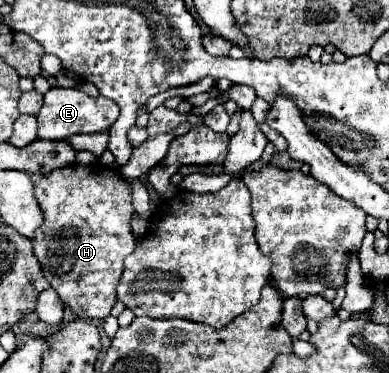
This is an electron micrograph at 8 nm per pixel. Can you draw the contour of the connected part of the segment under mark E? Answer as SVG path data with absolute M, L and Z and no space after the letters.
M50 88L48 94L44 94L44 106L40 110L38 118L38 138L40 140L64 140L72 134L94 134L94 132L106 132L112 128L118 116L116 104L104 96L88 96L82 90L76 88Z

